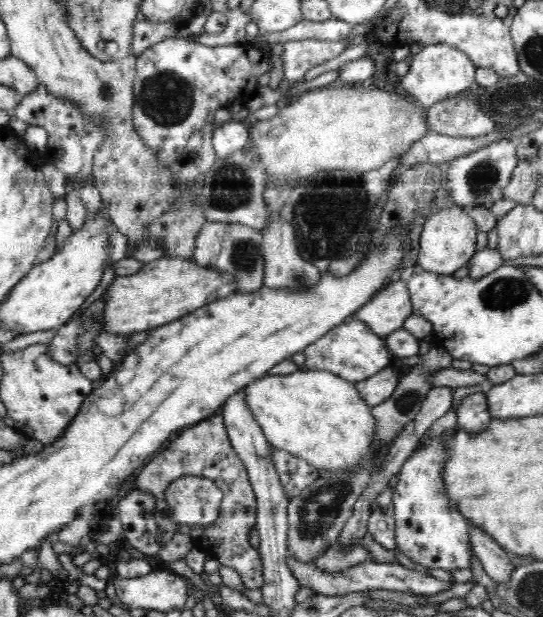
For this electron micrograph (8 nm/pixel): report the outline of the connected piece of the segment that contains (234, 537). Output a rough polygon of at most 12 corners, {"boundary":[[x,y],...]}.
{"boundary":[[221,413],[173,434],[135,478],[155,495],[162,546],[167,486],[189,474],[223,491],[203,552],[262,589],[249,542],[258,507]]}

